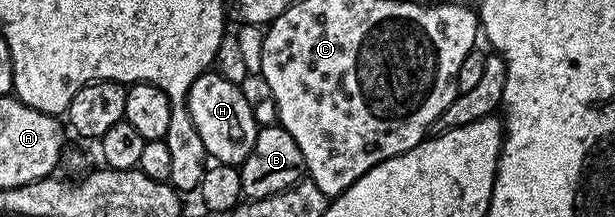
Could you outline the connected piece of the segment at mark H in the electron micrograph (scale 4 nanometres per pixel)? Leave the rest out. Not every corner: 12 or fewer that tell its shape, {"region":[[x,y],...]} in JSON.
{"region":[[213,69],[187,96],[210,160],[240,165],[259,124],[238,84]]}

